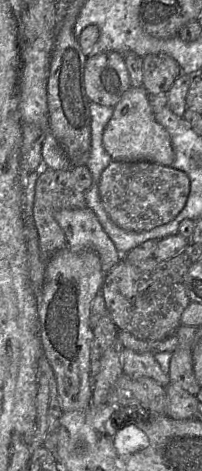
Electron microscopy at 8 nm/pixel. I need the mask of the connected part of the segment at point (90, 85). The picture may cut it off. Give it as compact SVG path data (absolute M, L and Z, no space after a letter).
M116 51L89 56L84 86L91 101L114 107L131 87L125 56Z

